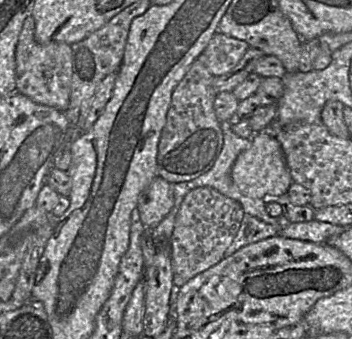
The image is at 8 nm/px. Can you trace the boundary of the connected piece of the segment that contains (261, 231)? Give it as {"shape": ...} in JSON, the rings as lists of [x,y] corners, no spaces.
{"shape":[[[245,214],[233,242],[225,252],[225,257],[246,245],[279,235],[280,229],[280,226],[264,223],[254,216]]]}

